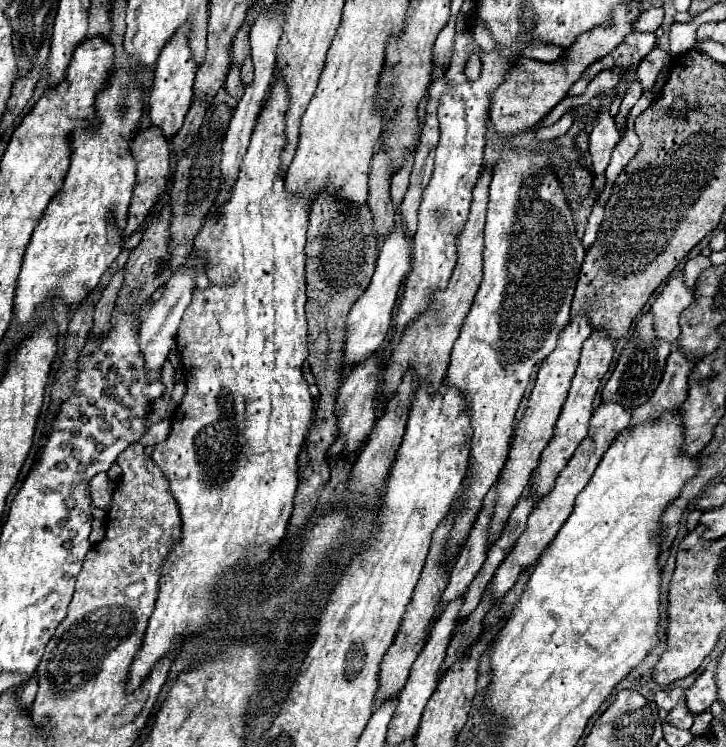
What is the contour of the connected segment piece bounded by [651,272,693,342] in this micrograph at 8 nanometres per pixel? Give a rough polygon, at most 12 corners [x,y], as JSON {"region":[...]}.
{"region":[[673,274],[651,304],[661,340],[679,338],[679,314],[693,302],[683,274]]}

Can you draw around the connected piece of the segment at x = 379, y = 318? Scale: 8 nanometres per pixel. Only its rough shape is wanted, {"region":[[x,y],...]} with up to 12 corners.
{"region":[[403,226],[385,238],[375,274],[349,312],[343,366],[377,352],[411,270]]}

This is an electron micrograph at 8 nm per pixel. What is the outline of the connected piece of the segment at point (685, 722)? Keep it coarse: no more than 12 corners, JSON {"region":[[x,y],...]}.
{"region":[[685,700],[667,714],[665,722],[689,730],[693,716],[685,712]]}

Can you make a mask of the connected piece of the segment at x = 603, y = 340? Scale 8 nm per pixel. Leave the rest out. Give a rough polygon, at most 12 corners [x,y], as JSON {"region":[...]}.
{"region":[[603,330],[585,340],[567,402],[531,476],[535,500],[585,440],[613,358]]}

